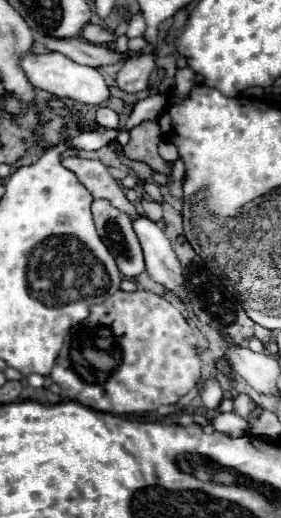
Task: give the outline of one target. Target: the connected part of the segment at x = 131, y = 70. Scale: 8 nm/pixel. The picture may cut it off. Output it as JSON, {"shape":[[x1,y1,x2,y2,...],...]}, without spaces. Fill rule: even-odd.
{"shape":[[140,53,134,55,130,61,126,61,116,75,118,89,124,93,140,93,148,87,148,75,156,67,156,57,152,53]]}

